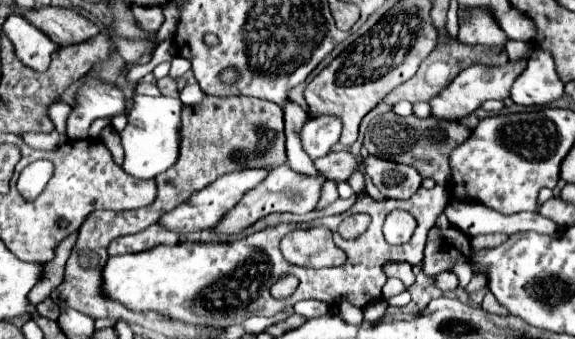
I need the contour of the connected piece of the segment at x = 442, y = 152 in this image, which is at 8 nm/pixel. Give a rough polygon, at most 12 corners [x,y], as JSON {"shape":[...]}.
{"shape":[[371,120],[363,146],[371,156],[417,168],[439,186],[449,154],[469,138],[461,122]]}

